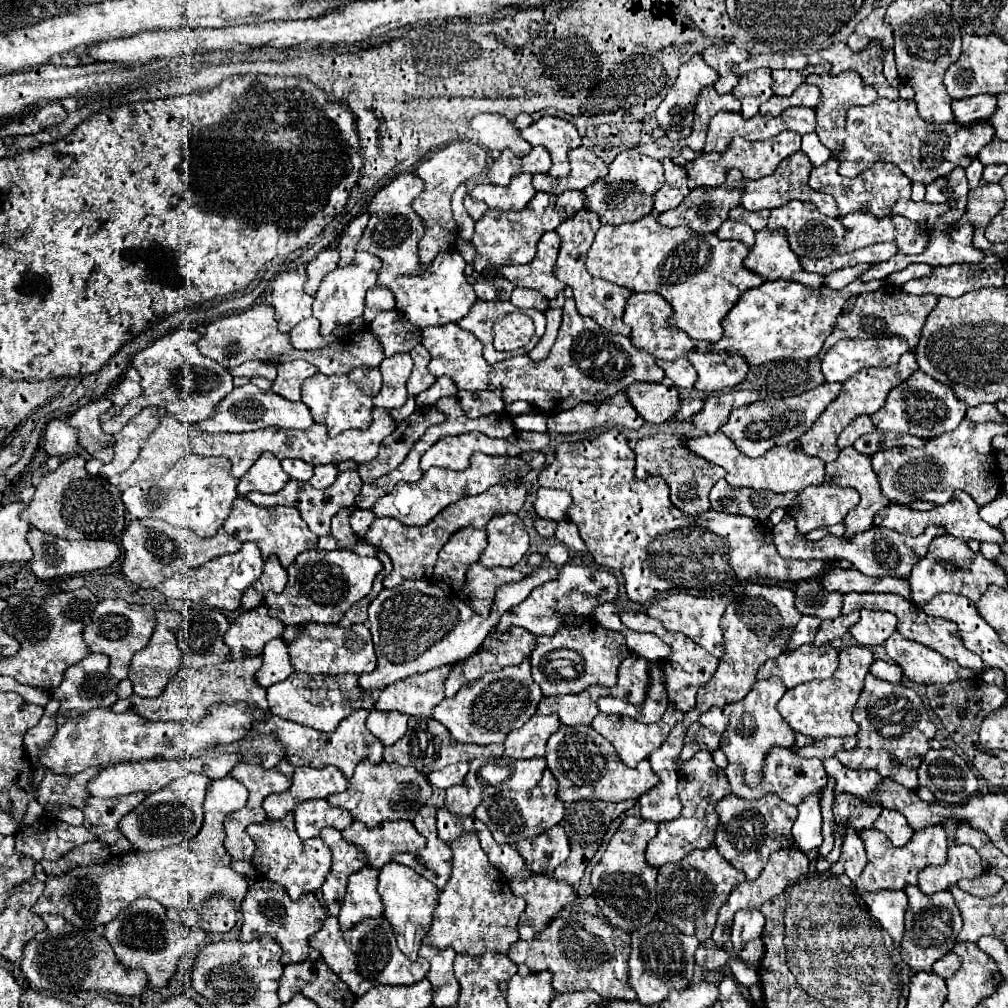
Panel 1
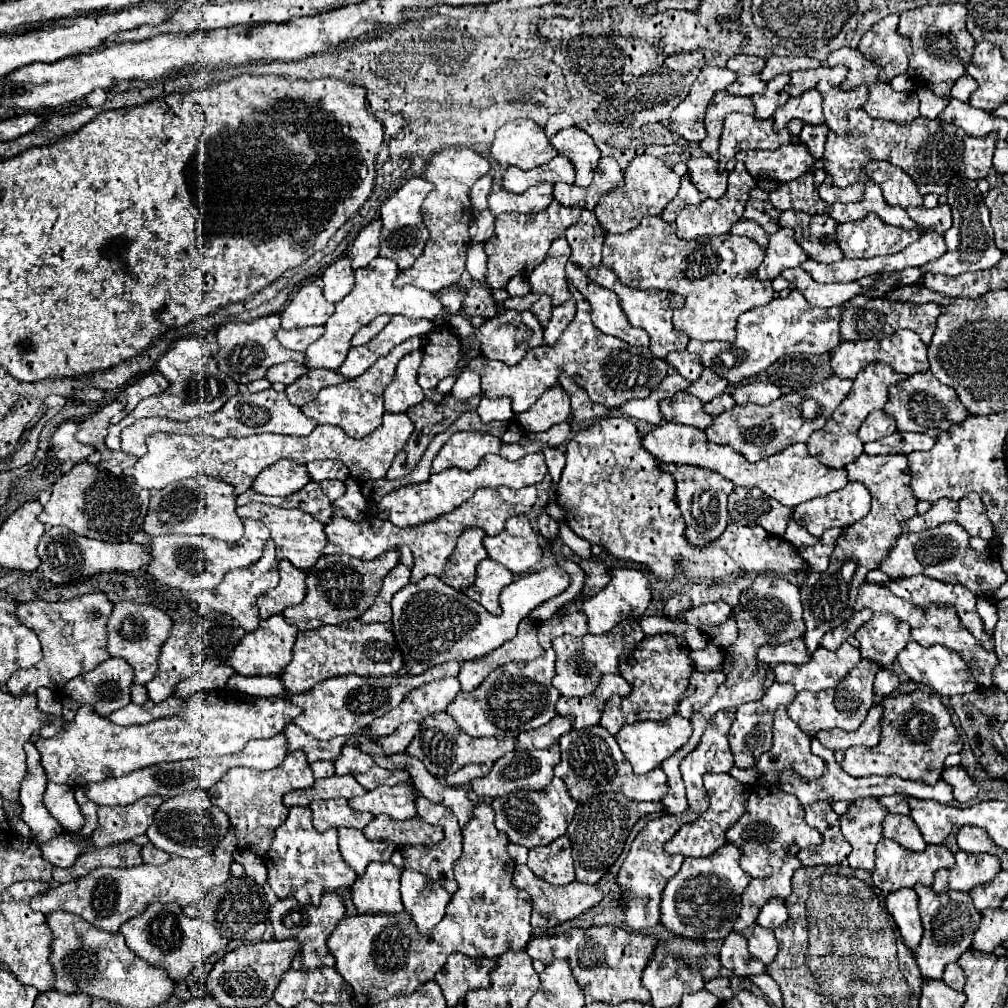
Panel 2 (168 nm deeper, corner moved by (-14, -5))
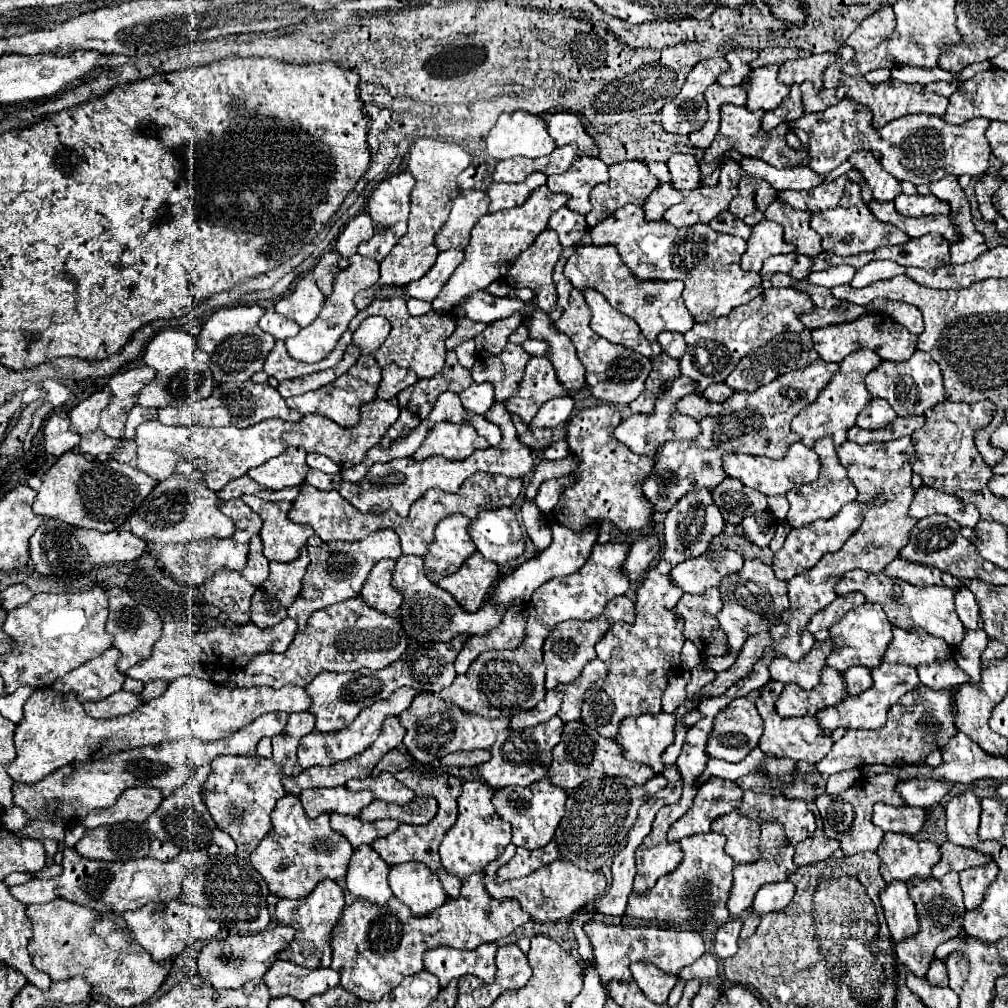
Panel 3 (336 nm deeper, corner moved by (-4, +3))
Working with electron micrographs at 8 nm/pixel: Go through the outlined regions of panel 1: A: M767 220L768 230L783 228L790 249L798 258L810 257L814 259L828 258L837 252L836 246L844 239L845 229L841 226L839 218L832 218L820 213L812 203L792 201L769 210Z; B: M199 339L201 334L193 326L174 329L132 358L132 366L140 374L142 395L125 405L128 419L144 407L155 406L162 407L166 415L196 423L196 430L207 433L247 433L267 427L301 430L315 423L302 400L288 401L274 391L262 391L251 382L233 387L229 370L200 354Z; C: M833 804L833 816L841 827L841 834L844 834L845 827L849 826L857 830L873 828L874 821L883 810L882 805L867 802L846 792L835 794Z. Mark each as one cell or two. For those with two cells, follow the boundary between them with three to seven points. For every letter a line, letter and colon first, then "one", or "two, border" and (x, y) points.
A: one
B: two, border (233, 387), (215, 405), (210, 415), (196, 423)
C: one

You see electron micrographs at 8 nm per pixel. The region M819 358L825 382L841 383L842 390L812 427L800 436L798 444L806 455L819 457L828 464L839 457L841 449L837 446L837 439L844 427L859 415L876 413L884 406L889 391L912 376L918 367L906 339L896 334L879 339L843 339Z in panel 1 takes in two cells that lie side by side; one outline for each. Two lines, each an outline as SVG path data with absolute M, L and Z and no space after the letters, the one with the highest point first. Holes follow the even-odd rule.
M895 334L879 339L843 339L832 346L832 349L819 356L819 358L825 382L843 384L851 375L858 373L861 369L896 365L900 357L903 357L910 350L911 348L906 339Z
M910 350L903 357L900 357L896 365L891 365L891 367L868 367L851 375L842 384L842 390L840 390L838 397L824 409L812 427L800 436L798 444L806 452L806 455L819 457L825 464L835 461L839 457L841 450L837 446L837 439L844 427L847 427L855 417L862 414L873 415L882 408L889 391L918 370L915 359L913 350Z

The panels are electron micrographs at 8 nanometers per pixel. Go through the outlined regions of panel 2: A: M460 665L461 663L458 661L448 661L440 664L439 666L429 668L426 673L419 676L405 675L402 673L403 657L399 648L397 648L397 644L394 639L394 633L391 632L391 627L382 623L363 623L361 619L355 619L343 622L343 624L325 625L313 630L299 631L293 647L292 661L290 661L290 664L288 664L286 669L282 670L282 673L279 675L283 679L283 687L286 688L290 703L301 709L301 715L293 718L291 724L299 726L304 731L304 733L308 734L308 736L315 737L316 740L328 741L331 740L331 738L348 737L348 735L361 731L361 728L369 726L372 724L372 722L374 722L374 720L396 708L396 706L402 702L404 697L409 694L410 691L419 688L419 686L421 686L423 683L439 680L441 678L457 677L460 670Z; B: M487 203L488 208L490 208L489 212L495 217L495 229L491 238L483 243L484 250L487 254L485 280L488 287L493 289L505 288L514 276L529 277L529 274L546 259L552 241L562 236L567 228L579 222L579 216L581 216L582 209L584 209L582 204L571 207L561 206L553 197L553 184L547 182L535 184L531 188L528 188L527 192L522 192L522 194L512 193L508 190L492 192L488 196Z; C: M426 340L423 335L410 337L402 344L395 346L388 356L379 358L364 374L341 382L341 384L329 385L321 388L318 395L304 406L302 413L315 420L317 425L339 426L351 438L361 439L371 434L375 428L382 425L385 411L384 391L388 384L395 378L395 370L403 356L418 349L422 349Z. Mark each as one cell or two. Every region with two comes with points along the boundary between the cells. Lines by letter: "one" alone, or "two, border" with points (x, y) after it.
A: two, border (401, 672), (379, 676), (347, 673), (323, 679), (308, 690), (288, 695)
B: two, border (554, 201), (545, 209), (534, 214), (505, 212), (495, 217)
C: one

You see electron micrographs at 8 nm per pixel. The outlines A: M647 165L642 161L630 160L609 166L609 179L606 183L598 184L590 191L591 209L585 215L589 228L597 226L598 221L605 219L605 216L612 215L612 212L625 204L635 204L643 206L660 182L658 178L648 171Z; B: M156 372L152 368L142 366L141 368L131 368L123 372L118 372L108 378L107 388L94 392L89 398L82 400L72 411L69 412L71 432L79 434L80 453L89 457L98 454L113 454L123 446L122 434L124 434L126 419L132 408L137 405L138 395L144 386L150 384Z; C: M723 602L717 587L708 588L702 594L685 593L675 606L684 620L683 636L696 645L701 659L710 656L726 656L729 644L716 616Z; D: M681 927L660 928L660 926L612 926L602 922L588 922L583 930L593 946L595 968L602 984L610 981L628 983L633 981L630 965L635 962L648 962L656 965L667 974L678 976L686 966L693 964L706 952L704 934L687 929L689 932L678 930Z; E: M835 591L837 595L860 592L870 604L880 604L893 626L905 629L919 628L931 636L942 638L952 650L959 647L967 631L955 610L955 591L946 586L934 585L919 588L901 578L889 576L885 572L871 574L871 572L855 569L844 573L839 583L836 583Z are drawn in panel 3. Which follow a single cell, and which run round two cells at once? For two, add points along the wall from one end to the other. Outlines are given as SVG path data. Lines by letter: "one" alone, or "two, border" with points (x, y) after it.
A: one
B: two, border (107, 387), (110, 399), (100, 412), (99, 427), (106, 435), (113, 438)
C: one
D: one
E: one

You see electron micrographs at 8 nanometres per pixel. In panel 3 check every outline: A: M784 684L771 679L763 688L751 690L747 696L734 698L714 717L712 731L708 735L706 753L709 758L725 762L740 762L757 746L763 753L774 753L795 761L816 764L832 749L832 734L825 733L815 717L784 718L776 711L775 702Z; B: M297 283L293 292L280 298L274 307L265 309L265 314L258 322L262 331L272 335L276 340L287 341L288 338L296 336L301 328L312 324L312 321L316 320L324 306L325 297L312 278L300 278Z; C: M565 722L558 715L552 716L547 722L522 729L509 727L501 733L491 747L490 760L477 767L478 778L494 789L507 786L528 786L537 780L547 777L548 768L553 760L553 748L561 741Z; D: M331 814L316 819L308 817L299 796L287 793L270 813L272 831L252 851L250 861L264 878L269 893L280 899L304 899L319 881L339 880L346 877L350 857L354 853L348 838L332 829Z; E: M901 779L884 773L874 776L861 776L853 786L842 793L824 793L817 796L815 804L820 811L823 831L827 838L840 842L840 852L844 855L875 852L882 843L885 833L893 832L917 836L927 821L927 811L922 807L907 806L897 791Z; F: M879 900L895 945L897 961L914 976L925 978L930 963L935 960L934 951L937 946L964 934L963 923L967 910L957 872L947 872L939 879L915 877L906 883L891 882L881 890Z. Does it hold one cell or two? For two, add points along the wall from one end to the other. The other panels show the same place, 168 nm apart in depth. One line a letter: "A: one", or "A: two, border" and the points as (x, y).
A: two, border (761, 689), (754, 703), (762, 721), (762, 732), (757, 743), (758, 745)
B: two, border (274, 307), (276, 311), (293, 319), (301, 327)
C: one
D: one
E: two, border (906, 806), (877, 802), (872, 807), (870, 819), (884, 833)
F: two, border (906, 883), (908, 895), (917, 913), (919, 925), (914, 935), (894, 944)

